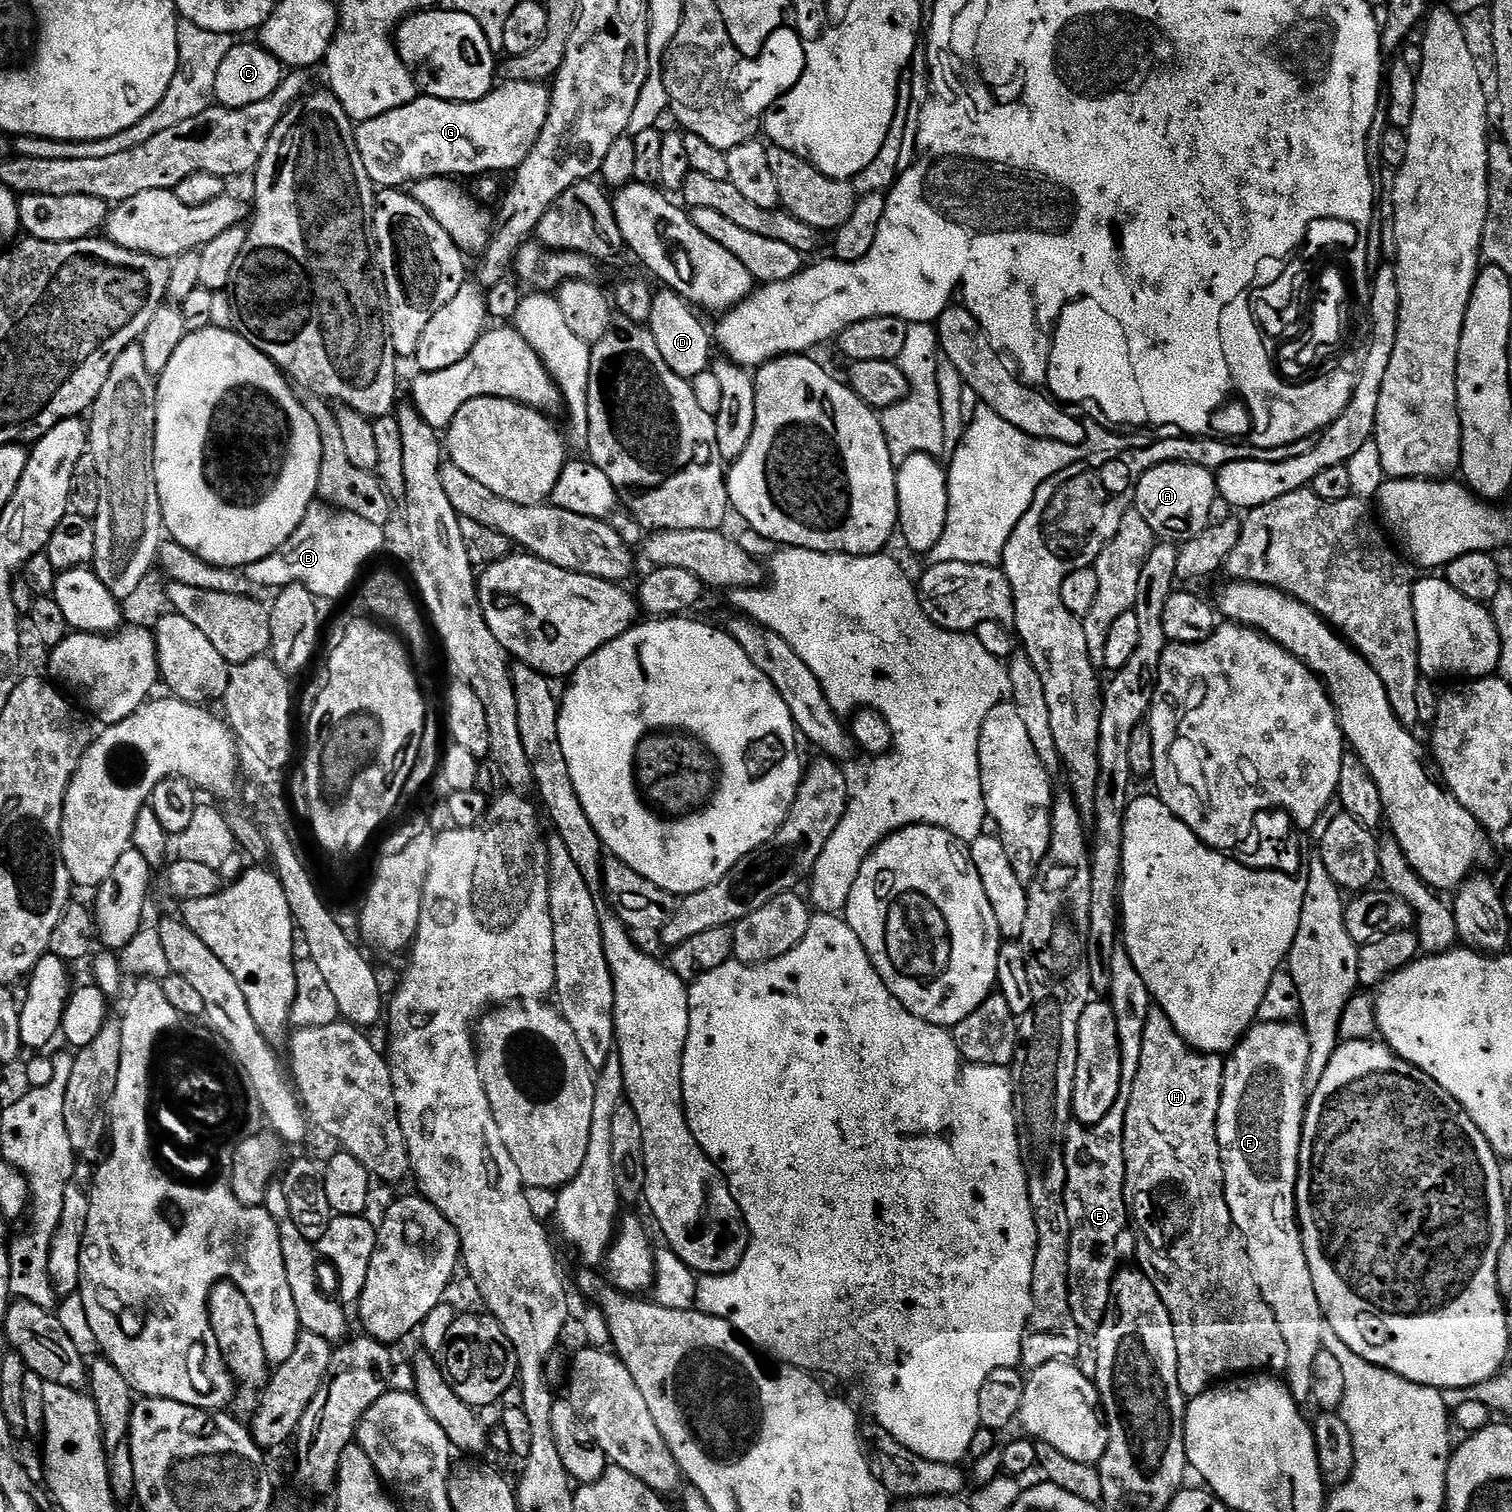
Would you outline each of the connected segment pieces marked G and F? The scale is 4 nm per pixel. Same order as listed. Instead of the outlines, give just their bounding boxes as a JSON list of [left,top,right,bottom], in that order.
[[355,80,551,189],[1216,1022,1326,1402]]

